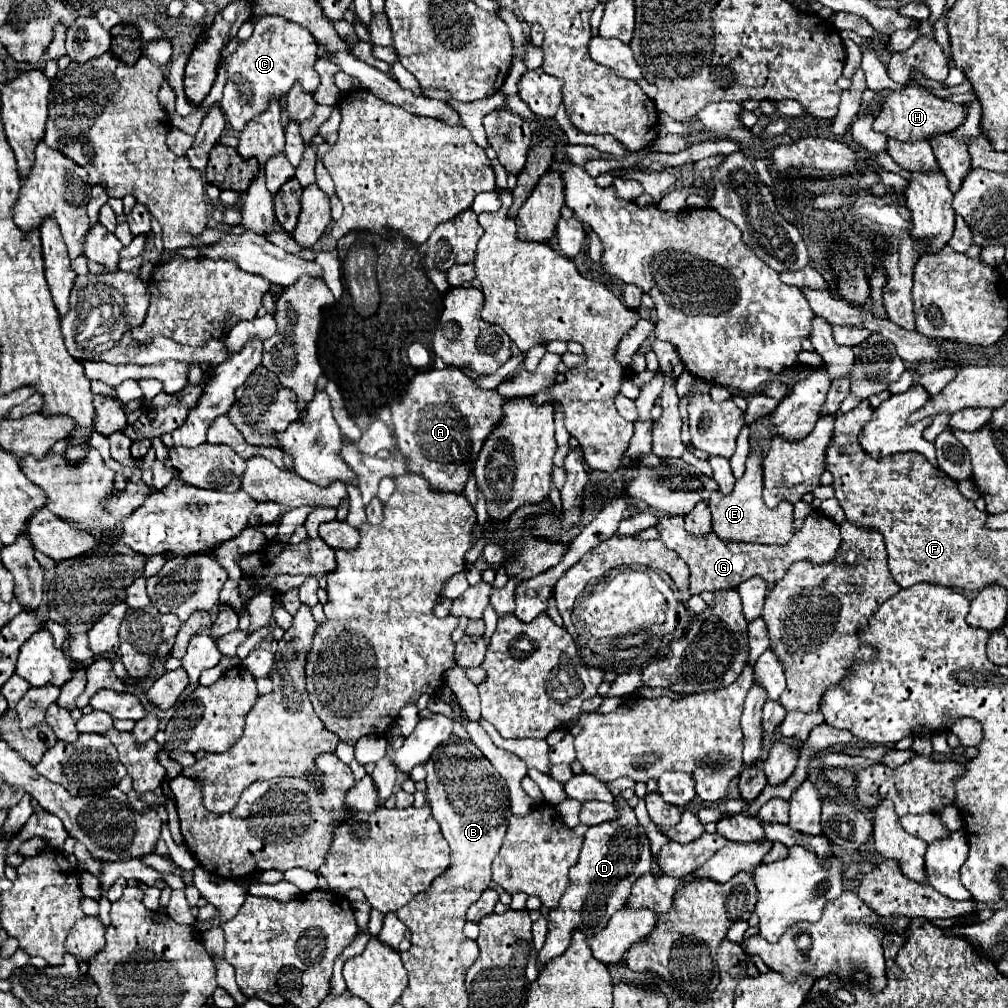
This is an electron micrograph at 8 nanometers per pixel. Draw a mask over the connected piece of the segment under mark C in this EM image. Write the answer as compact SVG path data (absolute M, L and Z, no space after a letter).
M261 16L253 22L253 28L251 38L241 40L227 62L227 84L221 108L235 130L241 130L251 118L261 114L271 98L281 98L289 92L295 80L301 80L301 86L307 92L315 92L319 86L319 74L313 68L317 60L317 44L311 32L279 16Z

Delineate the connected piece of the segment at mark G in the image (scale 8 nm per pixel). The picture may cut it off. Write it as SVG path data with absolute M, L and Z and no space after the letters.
M817 510L803 520L803 528L793 532L793 538L787 544L751 544L751 542L729 542L729 540L719 540L713 532L703 536L691 536L685 532L683 518L681 516L661 516L657 522L657 532L663 544L677 552L679 558L685 560L685 564L691 570L691 584L689 592L691 594L701 594L705 590L717 592L725 588L737 588L743 580L759 574L761 578L767 580L767 584L775 584L777 580L783 578L787 568L797 562L797 560L811 560L811 562L827 562L835 558L835 552L839 548L841 536L839 536L839 524L833 520L825 518Z

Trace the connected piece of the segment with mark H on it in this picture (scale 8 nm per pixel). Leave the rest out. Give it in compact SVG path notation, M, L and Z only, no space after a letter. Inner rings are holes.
M911 80L901 90L887 96L881 112L875 118L873 128L875 128L875 132L883 132L889 138L911 142L911 140L919 140L919 138L929 138L931 134L939 134L939 132L953 132L955 128L959 128L963 124L963 116L965 116L965 112L961 108L961 104L943 100L943 98L931 94L925 86Z

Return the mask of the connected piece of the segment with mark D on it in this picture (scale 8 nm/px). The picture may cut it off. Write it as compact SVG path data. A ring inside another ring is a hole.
M615 796L615 806L619 806L619 820L589 826L589 830L585 832L579 862L569 872L567 892L561 896L559 908L549 910L549 934L545 946L539 952L541 964L567 950L571 942L571 930L581 928L587 934L595 934L597 930L601 930L607 920L619 908L623 908L627 894L631 894L631 888L635 886L635 880L651 870L649 840L633 808L621 796Z

